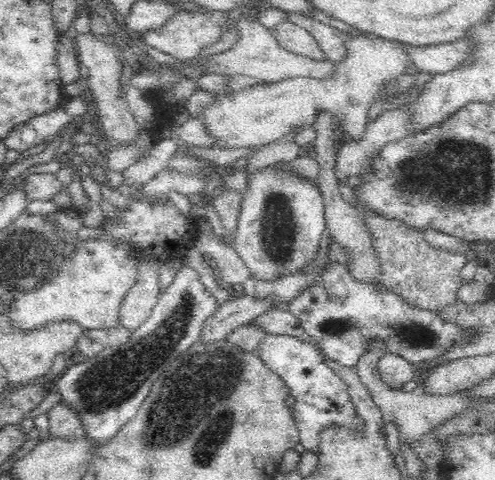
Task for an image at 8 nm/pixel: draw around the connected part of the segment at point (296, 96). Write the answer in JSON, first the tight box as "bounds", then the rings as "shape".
{"bounds":[201,32,413,149],"shape":[[[360,32],[353,37],[348,35],[348,40],[344,43],[346,47],[346,56],[335,64],[335,73],[323,79],[315,79],[313,77],[293,77],[277,81],[271,84],[257,84],[245,90],[239,90],[231,93],[226,97],[218,97],[215,104],[210,104],[204,115],[201,117],[202,122],[208,128],[209,134],[218,140],[217,148],[240,149],[240,148],[259,148],[267,144],[273,143],[287,134],[297,130],[313,127],[316,116],[320,112],[329,112],[335,119],[341,130],[344,131],[348,139],[359,141],[368,124],[369,109],[378,100],[381,89],[389,83],[399,79],[401,75],[409,73],[413,58],[405,52],[401,42],[394,42],[383,39],[375,34]]]}

